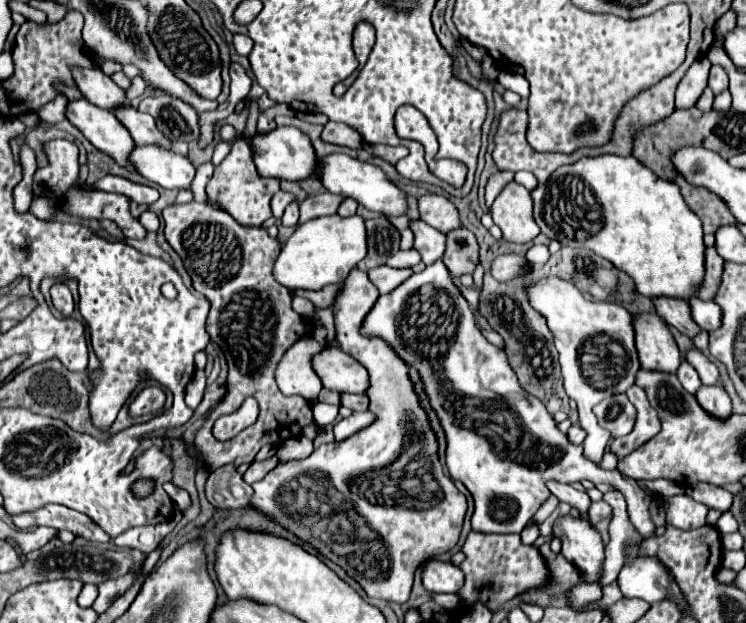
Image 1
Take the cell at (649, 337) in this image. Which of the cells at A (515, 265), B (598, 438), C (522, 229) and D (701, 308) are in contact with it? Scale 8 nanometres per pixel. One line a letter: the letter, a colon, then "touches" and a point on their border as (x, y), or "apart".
A: apart
B: touches (635, 344)
C: apart
D: apart

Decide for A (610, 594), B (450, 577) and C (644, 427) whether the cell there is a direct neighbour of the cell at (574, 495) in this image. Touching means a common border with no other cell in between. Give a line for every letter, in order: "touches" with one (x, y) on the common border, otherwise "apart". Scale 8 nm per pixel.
A: apart
B: apart
C: apart

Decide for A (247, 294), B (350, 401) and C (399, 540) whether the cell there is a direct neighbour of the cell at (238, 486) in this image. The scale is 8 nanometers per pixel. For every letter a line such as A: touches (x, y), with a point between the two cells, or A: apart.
A: touches (224, 465)
B: apart
C: touches (252, 495)

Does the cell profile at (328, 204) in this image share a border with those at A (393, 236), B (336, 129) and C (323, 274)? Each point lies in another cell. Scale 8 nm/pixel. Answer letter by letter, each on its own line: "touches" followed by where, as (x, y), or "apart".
A: apart
B: apart
C: touches (317, 217)

